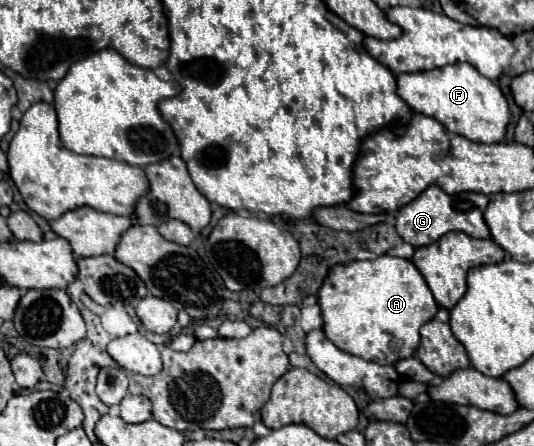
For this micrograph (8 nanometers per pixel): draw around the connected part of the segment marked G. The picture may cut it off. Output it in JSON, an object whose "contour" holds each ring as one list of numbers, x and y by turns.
{"contour":[[431,185,415,201,411,201,409,205,399,209,395,227,397,227,397,233,403,237,403,241,413,247,431,245,437,239,441,239,445,233,451,233,451,231,463,231,469,237,477,237,477,239,491,239,489,227,483,219,487,203,489,203,489,197,483,193,447,195,437,185]]}

